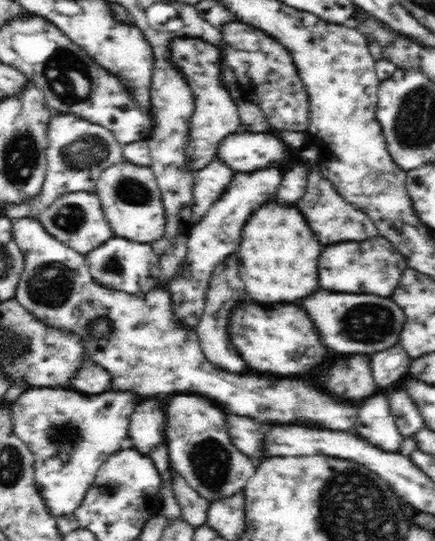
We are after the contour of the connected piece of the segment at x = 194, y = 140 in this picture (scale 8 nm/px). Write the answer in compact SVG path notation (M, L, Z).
M178 38L170 41L170 59L177 64L183 77L190 86L195 103L195 110L191 114L190 128L187 130L185 155L191 173L208 166L217 154L217 144L237 130L242 129L239 121L239 106L234 102L231 93L223 80L220 80L221 51L211 43L197 38Z

